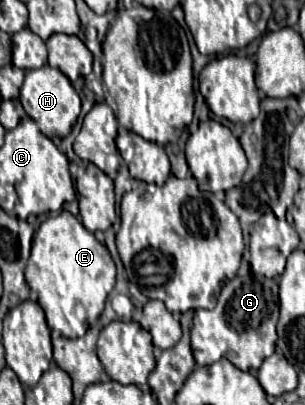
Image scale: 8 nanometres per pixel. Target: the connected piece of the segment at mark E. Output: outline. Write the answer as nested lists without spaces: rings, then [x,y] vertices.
[[[62,211],[56,217],[48,217],[34,233],[30,261],[26,265],[26,283],[38,295],[48,327],[68,339],[76,339],[98,323],[106,297],[116,283],[116,265],[106,245],[72,213]]]

